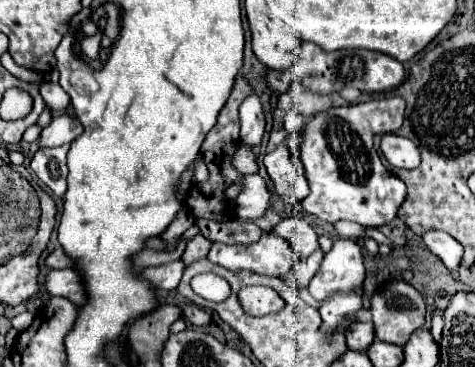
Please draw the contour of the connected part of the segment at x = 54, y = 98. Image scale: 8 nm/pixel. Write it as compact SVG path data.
M44 83L42 97L50 113L62 113L70 105L70 97L66 97L66 91L58 83Z

